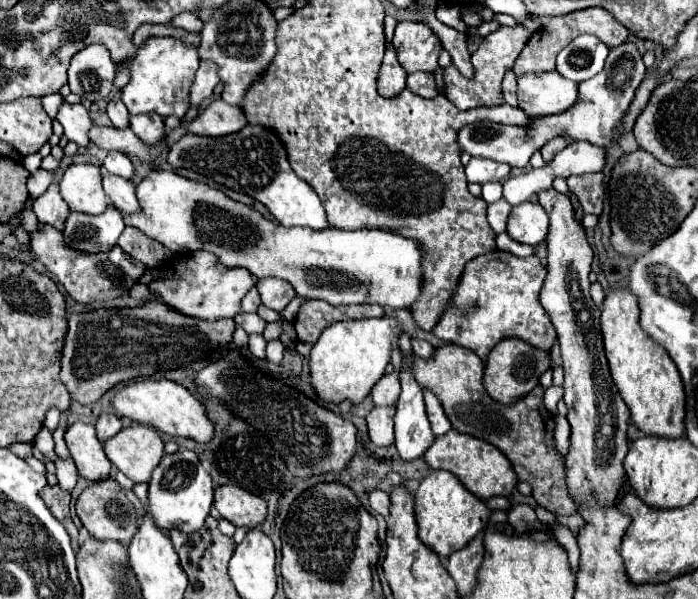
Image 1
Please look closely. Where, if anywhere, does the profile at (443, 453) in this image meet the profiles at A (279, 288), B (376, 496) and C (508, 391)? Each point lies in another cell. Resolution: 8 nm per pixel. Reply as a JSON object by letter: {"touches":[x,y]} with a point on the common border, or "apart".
{"A":"apart","B":"apart","C":"apart"}

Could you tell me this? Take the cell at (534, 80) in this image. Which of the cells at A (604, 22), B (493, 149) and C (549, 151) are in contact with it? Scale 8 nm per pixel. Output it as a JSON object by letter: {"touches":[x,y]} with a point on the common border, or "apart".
{"A":{"touches":[536,72]},"B":{"touches":[562,110]},"C":"apart"}

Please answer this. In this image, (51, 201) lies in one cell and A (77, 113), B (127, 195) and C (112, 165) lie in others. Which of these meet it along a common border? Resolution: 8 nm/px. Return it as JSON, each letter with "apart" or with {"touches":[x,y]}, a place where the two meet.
{"A":"apart","B":"apart","C":"apart"}

